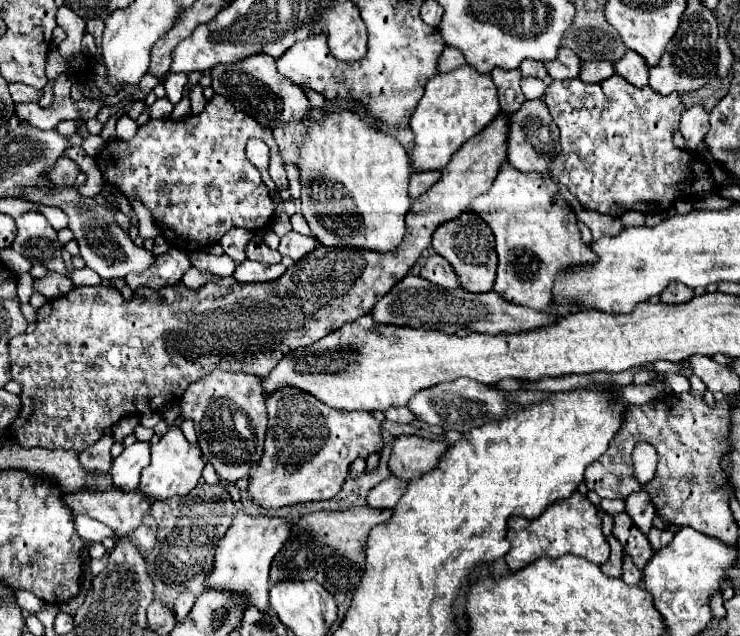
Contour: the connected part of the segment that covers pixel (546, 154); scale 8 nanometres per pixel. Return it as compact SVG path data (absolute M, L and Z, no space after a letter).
M542 98L524 100L518 112L508 114L508 162L520 172L550 174L548 162L560 152L560 132Z

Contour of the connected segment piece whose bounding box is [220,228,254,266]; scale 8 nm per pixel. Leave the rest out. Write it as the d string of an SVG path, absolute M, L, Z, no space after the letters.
M236 228L232 232L228 232L228 236L222 236L220 244L224 248L224 252L238 264L244 262L244 248L248 244L248 240L252 238L252 232L244 232L244 228Z

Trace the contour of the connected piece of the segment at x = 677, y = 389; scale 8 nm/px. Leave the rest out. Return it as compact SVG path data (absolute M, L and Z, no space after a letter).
M666 374L665 376L665 394L681 394L689 391L690 383L687 377L678 374Z

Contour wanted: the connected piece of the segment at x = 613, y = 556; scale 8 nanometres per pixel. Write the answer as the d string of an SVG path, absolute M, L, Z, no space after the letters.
M612 534L608 536L608 542L610 542L612 552L610 552L608 562L606 562L606 564L602 564L602 566L600 566L600 570L602 570L606 576L616 576L616 578L620 578L620 576L622 576L622 558L624 558L624 546L622 546L622 544L620 544L620 540L618 540L618 538L614 538Z

